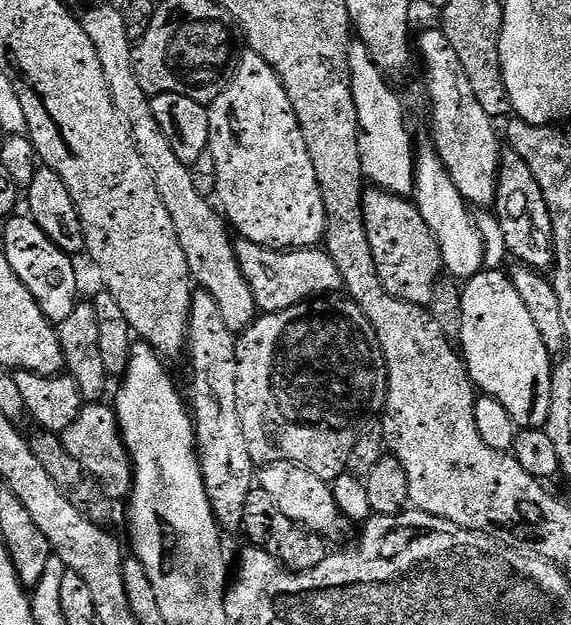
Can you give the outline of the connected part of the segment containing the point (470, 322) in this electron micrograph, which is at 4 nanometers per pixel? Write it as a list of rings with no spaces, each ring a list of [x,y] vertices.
[[[484,270],[472,276],[461,288],[461,326],[457,337],[461,345],[461,355],[471,375],[471,383],[482,395],[492,396],[513,418],[516,429],[543,428],[551,409],[551,373],[553,357],[547,351],[537,326],[533,326],[533,317],[525,310],[521,294],[513,286],[510,275],[503,272]]]

